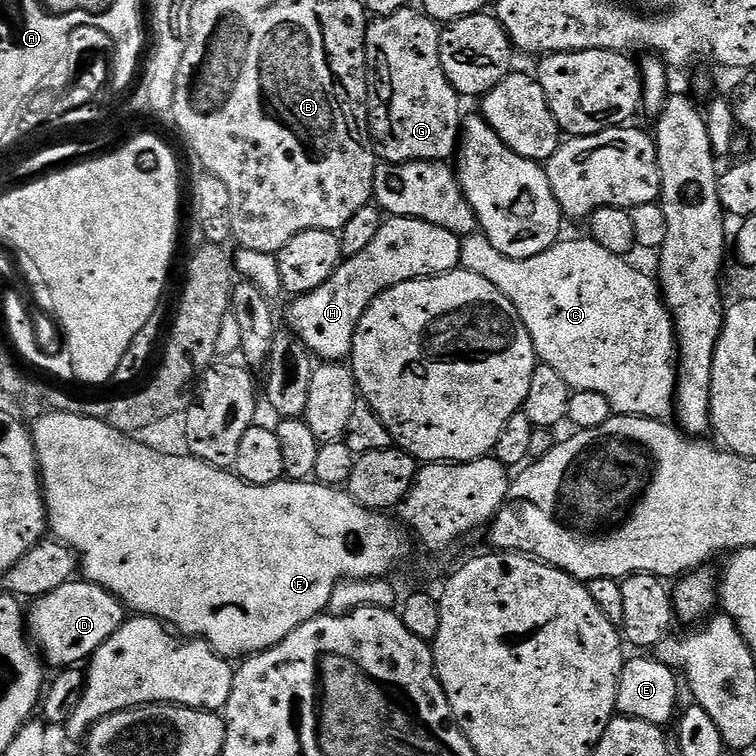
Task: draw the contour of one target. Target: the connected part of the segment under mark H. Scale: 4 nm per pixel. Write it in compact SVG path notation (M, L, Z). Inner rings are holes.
M394 216L385 219L384 225L374 234L370 246L358 254L341 259L333 274L318 290L307 292L304 296L295 297L288 308L288 324L291 335L297 336L313 357L324 362L344 362L352 355L352 343L358 322L362 314L387 288L398 286L411 280L425 280L427 276L441 276L447 272L455 272L460 268L461 237L450 230L442 230L442 226L434 226L425 220L411 220L405 216Z

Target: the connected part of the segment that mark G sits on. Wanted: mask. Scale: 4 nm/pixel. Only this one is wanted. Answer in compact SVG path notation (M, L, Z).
M415 7L375 17L368 25L368 126L381 161L448 162L455 157L462 127L462 97L442 70L441 35L441 25Z

